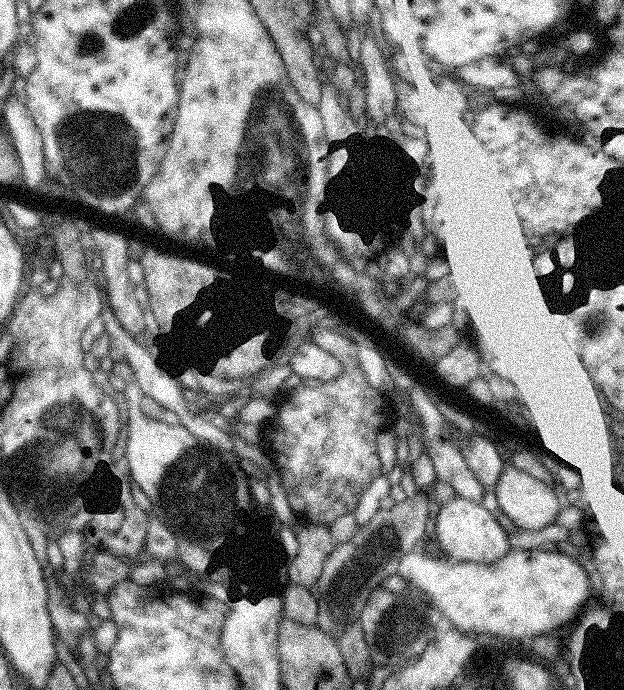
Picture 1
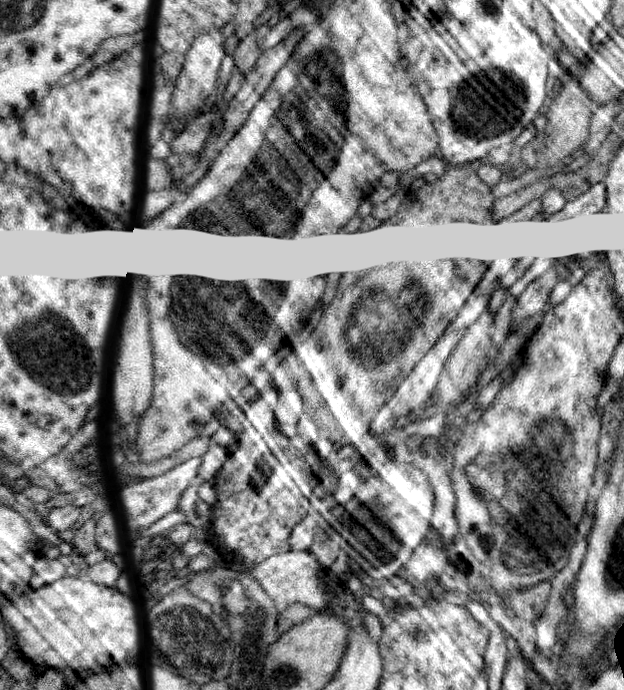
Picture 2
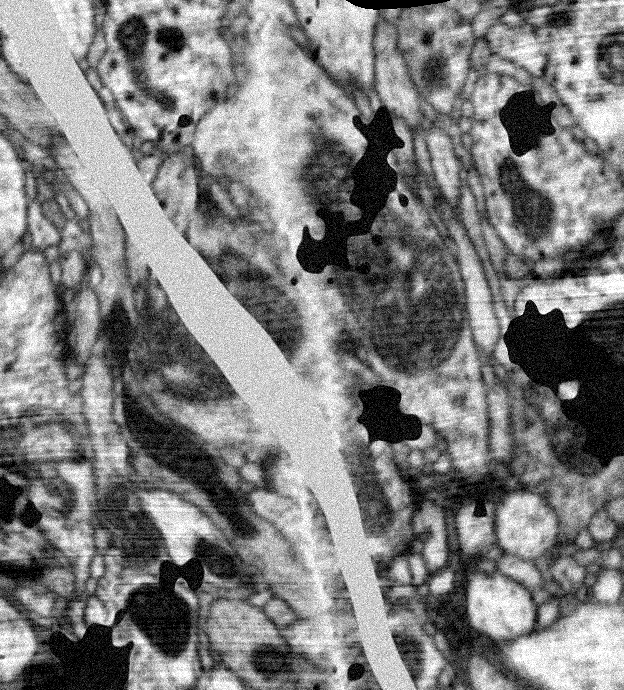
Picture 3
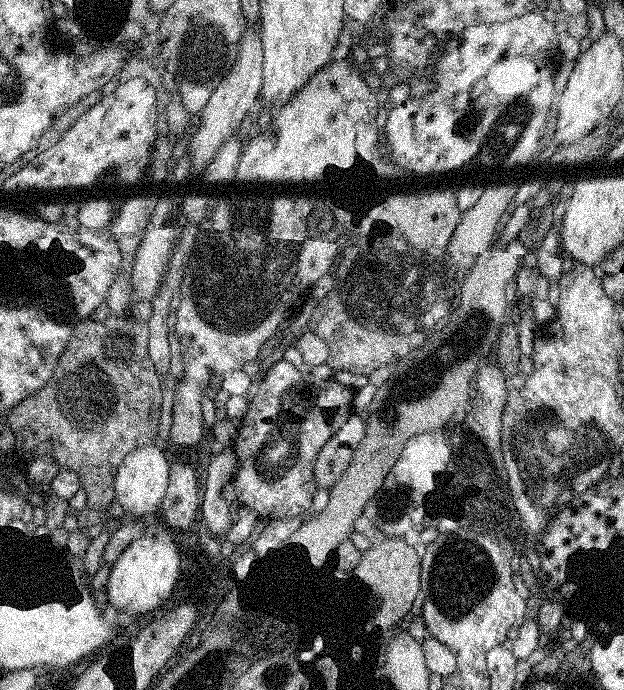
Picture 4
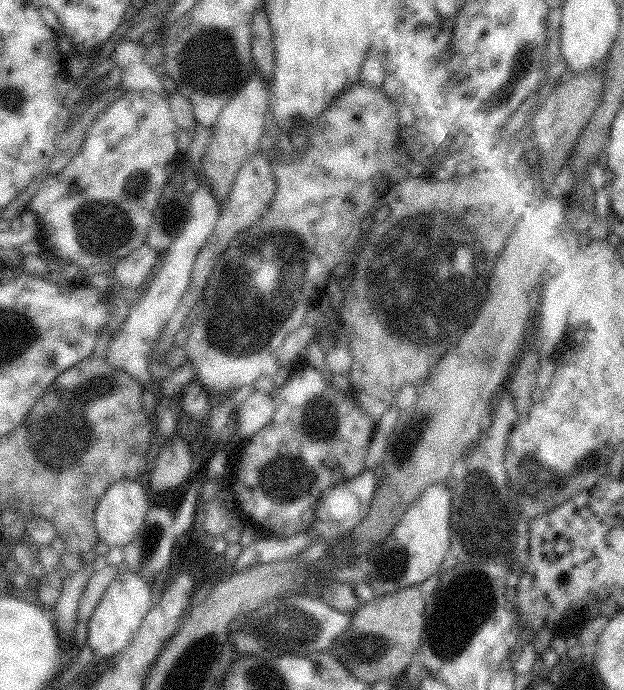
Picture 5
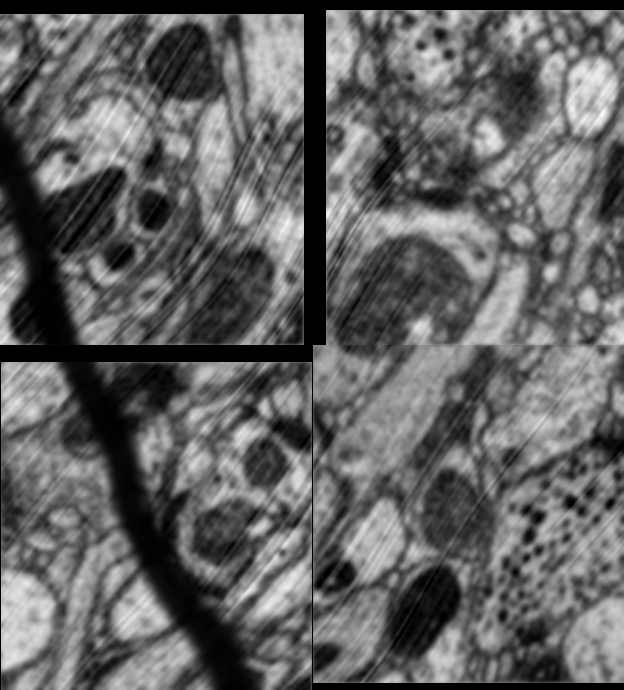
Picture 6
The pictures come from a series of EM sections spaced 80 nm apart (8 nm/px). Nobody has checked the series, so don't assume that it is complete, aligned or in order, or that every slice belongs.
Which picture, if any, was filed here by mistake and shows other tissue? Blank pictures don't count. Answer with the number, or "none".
none

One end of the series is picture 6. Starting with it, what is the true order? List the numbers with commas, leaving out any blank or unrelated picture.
6, 5, 4, 3, 2, 1

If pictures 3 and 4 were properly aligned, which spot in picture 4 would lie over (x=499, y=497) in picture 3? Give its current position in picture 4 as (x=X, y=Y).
(x=161, y=452)

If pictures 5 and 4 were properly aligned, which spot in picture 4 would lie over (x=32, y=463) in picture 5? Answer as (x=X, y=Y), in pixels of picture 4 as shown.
(x=63, y=422)

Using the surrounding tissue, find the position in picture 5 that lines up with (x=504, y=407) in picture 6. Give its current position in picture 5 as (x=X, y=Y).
(x=527, y=427)

